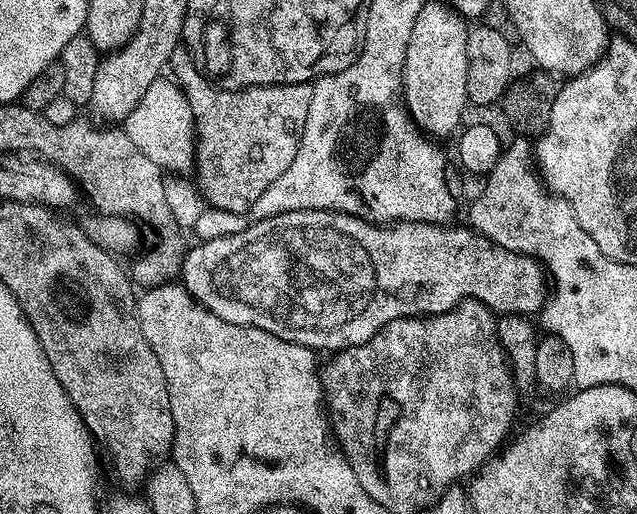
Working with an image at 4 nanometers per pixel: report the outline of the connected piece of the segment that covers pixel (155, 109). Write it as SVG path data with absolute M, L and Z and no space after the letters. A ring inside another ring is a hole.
M160 77L148 90L144 97L128 113L124 120L126 136L152 161L166 173L188 173L195 170L195 126L188 98L173 78Z

